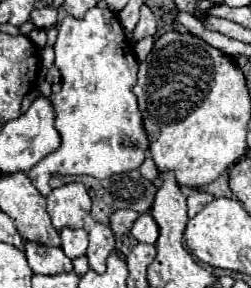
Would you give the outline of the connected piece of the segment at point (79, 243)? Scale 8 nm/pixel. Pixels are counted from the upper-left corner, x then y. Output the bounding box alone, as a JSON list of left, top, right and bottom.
[61,230,87,258]

